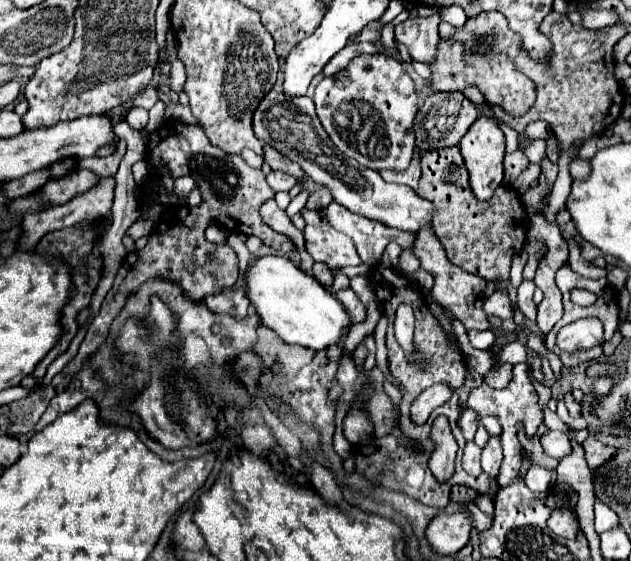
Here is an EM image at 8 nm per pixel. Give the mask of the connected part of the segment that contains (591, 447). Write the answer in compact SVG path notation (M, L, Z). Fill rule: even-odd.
M587 437L587 439L583 441L583 449L587 449L585 459L587 459L587 463L589 463L589 469L591 469L591 471L593 471L593 469L597 469L599 465L603 465L607 459L611 459L611 457L615 455L615 449L607 447L607 445L599 443L599 441L593 441L591 437Z

